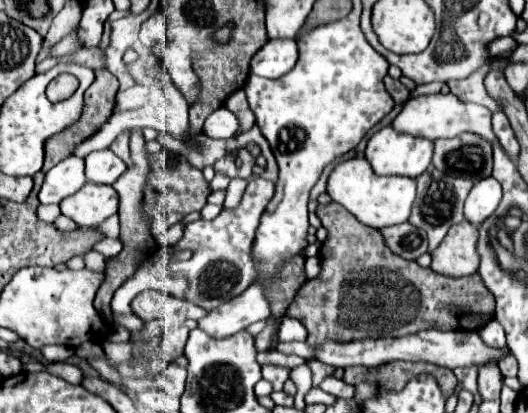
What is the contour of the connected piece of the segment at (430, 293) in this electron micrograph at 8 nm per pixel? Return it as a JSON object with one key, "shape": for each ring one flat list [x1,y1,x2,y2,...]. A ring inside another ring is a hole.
{"shape":[[330,203,318,207,318,217,328,229,328,237,320,247,320,265,322,271,318,277,304,281,296,299,290,303,286,315,300,319,308,329,306,343,320,347,326,341,358,341,358,339,380,339,380,337,404,337,418,333,420,329,440,329,440,331,478,331,488,321,494,319,494,301,480,277,444,277,432,269,420,267,416,261,404,261,402,257,392,255,384,245,378,229,362,225,352,213,342,205]]}

